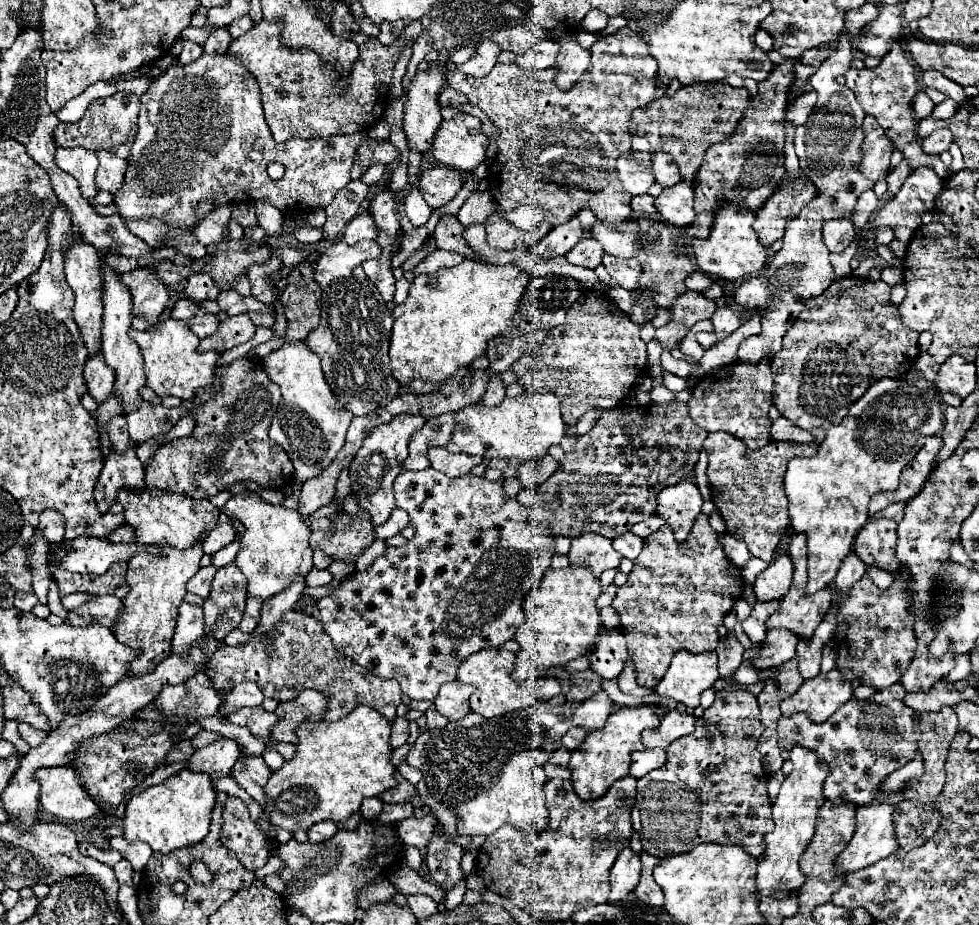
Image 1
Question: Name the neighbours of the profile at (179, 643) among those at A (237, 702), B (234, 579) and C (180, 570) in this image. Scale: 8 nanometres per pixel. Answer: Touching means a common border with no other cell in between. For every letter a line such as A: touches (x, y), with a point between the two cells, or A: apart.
A: apart
B: touches (203, 621)
C: touches (175, 628)

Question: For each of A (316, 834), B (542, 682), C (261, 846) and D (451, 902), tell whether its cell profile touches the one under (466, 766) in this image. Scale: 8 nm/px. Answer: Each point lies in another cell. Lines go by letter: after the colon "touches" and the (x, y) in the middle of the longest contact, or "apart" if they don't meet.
A: apart
B: touches (507, 713)
C: apart
D: apart

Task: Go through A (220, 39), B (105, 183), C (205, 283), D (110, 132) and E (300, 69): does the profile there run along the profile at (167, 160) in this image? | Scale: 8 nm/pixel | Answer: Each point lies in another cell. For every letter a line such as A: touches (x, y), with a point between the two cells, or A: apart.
A: touches (214, 53)
B: touches (123, 178)
C: apart
D: touches (137, 128)
E: touches (259, 95)

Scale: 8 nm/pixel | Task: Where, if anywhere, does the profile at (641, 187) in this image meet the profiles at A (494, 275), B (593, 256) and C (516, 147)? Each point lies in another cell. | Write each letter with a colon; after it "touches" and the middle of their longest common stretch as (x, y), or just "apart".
A: apart
B: apart
C: touches (617, 174)

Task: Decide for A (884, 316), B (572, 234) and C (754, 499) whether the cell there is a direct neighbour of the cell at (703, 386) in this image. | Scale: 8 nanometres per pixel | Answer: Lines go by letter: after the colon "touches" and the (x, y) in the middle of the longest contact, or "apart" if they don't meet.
A: touches (772, 380)
B: apart
C: touches (739, 440)

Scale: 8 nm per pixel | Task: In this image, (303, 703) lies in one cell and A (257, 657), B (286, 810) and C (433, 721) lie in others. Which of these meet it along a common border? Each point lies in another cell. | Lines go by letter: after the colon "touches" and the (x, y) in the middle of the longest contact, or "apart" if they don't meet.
A: touches (311, 689)
B: touches (300, 724)
C: apart

